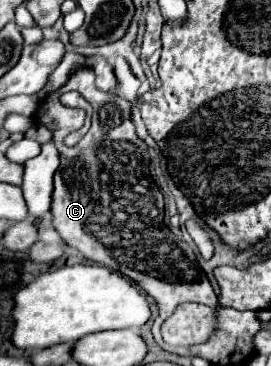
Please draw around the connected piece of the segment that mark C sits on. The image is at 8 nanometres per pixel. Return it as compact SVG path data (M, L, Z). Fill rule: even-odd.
M81 67L81 71L73 73L59 91L53 91L41 103L45 103L45 111L37 117L37 123L51 129L61 157L51 203L53 227L63 241L69 247L75 247L85 259L105 265L111 271L119 271L155 299L159 317L151 331L159 347L165 349L159 327L175 307L183 301L217 305L217 295L213 293L207 275L197 265L191 247L175 237L163 223L163 195L151 179L147 145L135 133L127 101L99 91L93 81L93 69ZM67 91L79 91L93 105L93 125L75 147L63 145L67 133L61 125L59 97Z

